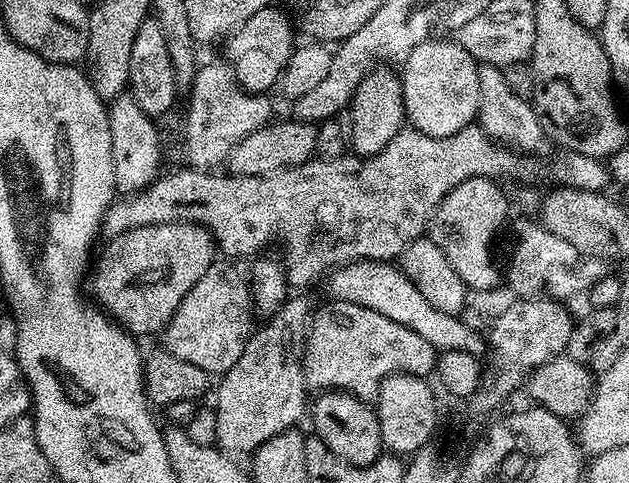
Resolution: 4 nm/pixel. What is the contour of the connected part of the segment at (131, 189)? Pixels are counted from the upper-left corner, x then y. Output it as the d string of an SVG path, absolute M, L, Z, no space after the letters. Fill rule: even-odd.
M131 94L117 96L108 105L109 125L111 126L111 162L113 163L113 187L118 193L132 194L141 192L147 185L157 179L161 168L161 132L157 129L158 121L148 116L135 102Z

